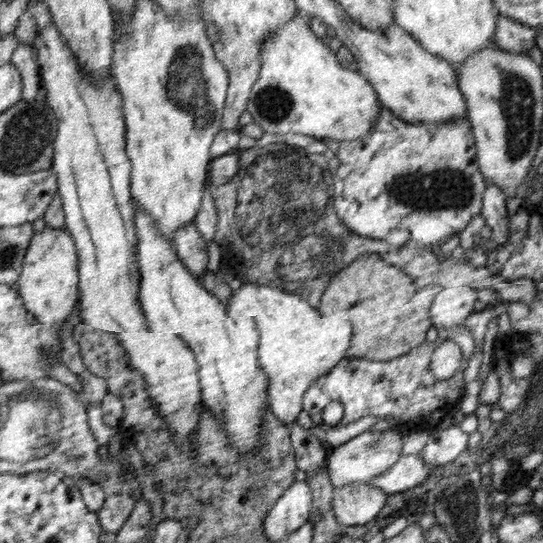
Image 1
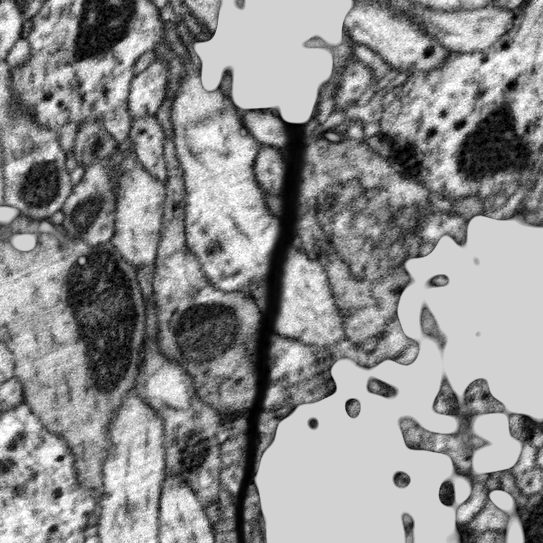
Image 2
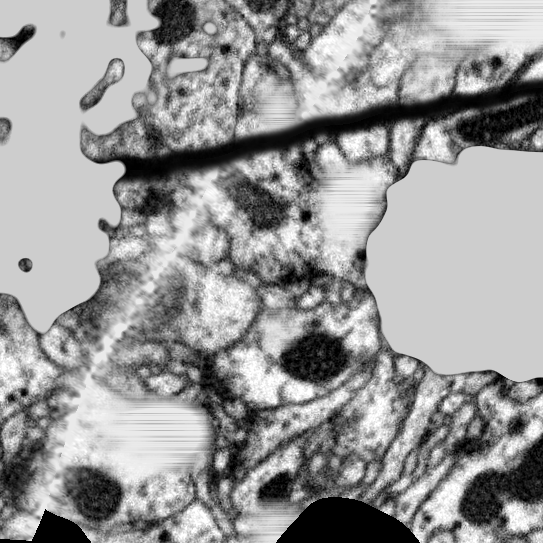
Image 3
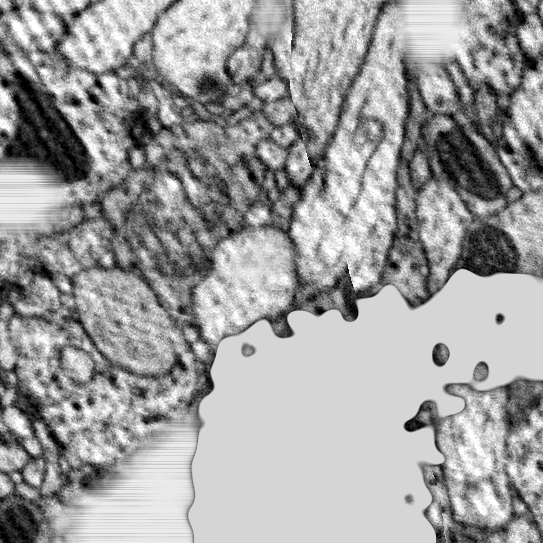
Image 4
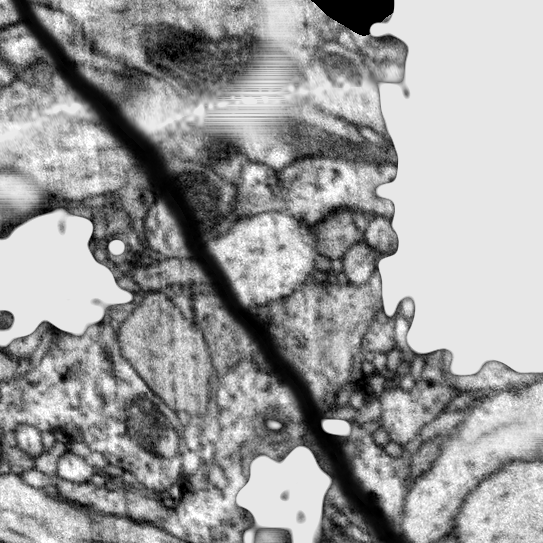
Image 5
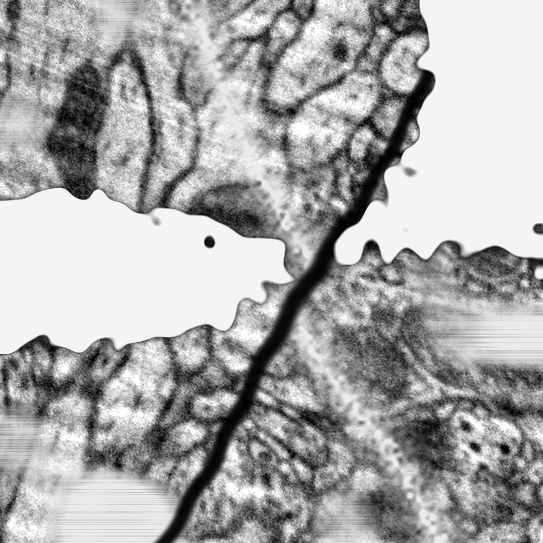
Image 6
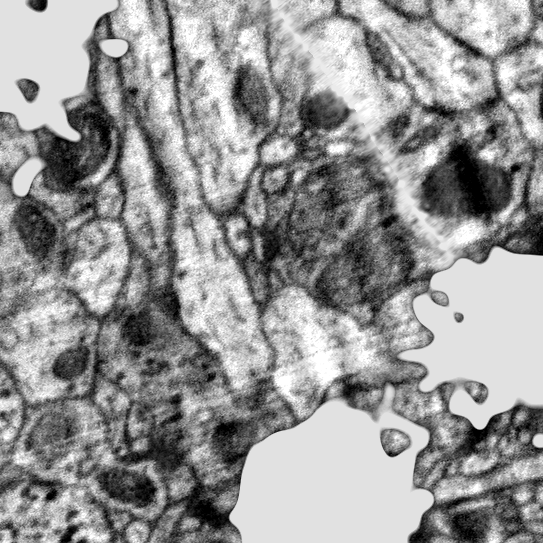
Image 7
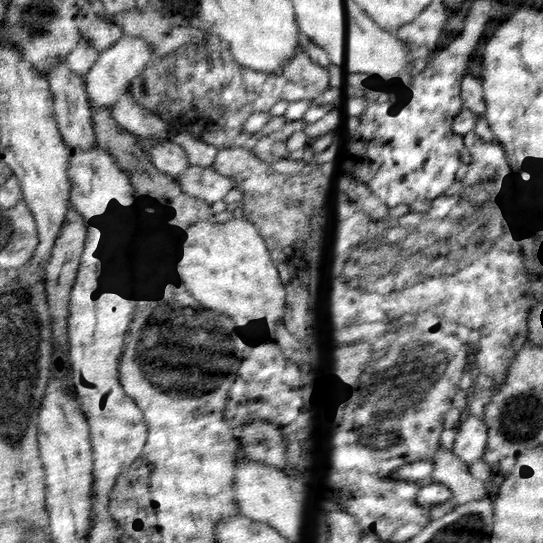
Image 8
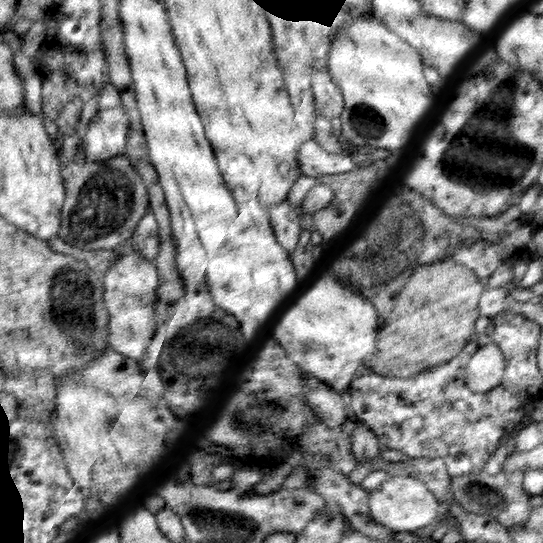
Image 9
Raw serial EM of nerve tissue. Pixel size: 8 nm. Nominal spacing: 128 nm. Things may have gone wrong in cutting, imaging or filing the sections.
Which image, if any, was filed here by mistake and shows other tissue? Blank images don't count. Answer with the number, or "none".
3

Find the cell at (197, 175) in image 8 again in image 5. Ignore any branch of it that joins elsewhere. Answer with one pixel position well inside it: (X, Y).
(359, 261)

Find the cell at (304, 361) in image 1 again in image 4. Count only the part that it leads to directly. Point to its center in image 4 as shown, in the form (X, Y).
(252, 279)

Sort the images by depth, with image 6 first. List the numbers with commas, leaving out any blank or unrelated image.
6, 8, 5, 2, 4, 9, 7, 1

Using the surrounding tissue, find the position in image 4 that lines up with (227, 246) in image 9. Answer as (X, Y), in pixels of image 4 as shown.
(361, 231)

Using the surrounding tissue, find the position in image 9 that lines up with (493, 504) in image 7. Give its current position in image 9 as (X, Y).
(534, 488)

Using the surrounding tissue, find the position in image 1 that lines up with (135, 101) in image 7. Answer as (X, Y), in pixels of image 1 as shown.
(78, 92)

